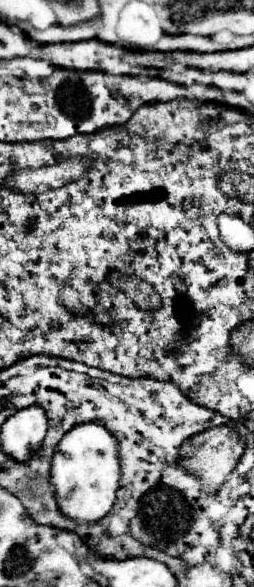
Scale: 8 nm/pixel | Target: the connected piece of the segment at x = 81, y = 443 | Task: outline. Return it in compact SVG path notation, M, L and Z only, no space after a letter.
M89 422L71 428L55 448L51 460L51 484L55 488L55 500L63 516L85 524L97 524L109 514L119 488L115 436L101 422Z

